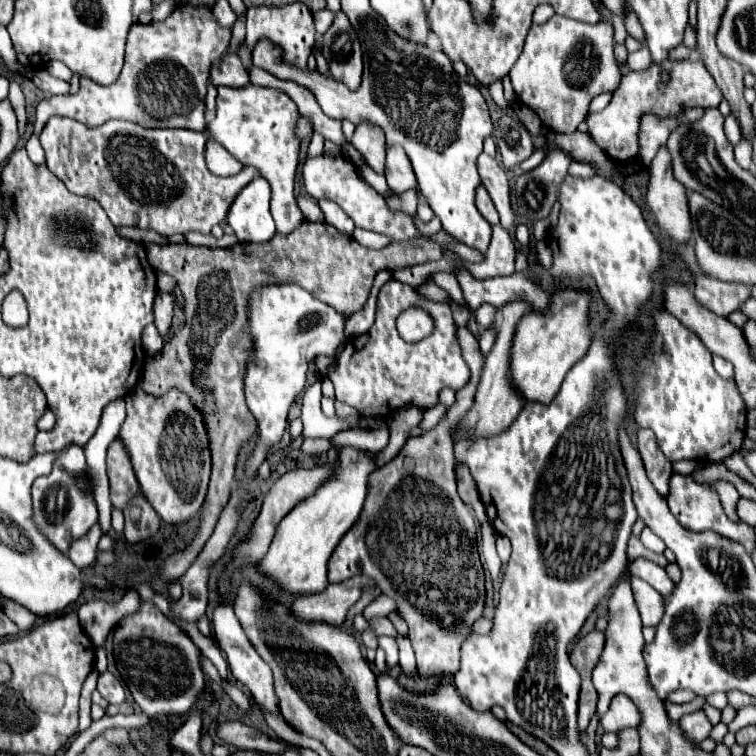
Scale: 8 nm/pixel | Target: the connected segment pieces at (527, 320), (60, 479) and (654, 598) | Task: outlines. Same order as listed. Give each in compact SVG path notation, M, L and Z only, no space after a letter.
M578 290L556 292L548 314L528 312L522 316L514 330L514 340L510 348L510 382L518 388L518 394L526 402L550 404L568 370L582 360L592 342L592 332L588 328L588 306L590 294Z
M70 444L68 448L58 452L52 472L48 476L38 478L32 486L34 522L38 524L38 528L42 528L40 532L60 552L68 552L70 544L74 540L82 538L98 522L98 506L96 506L96 500L94 500L94 492L92 490L82 492L76 486L76 476L82 476L82 478L90 480L90 470L88 470L88 464L86 464L84 448L78 446L78 444Z
M630 578L634 600L644 626L656 626L662 620L662 596L648 582L640 578Z

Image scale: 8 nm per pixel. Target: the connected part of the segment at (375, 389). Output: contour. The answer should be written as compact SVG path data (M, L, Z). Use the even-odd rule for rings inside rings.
M390 280L378 292L374 326L368 332L364 332L362 336L346 340L342 352L338 352L338 356L336 356L336 368L334 368L334 372L330 372L328 378L332 380L332 384L336 388L336 400L338 402L354 406L362 416L388 416L392 410L402 408L402 406L410 406L410 404L418 406L420 410L436 406L438 392L442 388L460 390L466 384L466 380L470 380L470 370L468 370L468 366L460 354L460 346L456 340L456 324L452 320L450 306L422 300L420 296L416 296L412 286L402 284L398 280ZM408 308L420 308L426 314L430 314L434 320L432 334L422 338L416 344L404 342L396 330L396 318Z

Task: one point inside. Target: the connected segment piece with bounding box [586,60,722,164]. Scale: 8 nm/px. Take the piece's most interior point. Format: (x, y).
(615, 129)

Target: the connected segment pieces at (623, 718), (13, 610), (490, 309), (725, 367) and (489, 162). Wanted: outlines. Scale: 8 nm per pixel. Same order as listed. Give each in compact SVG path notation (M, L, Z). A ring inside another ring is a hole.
M614 696L610 708L604 716L600 716L600 724L606 732L620 732L626 728L638 728L640 712L634 708L634 702L628 696Z
M6 600L6 604L8 604L8 606L2 608L2 610L16 622L16 626L18 626L22 632L26 632L26 630L30 630L30 628L34 626L36 616L34 616L30 610L26 610L26 608L10 602L10 600Z
M484 304L484 306L480 306L480 308L478 308L474 314L476 314L476 322L478 322L478 326L480 326L482 330L486 330L486 328L490 326L490 322L494 320L496 310L494 310L494 306Z
M714 356L714 368L716 368L718 374L724 376L724 380L732 380L732 378L734 378L734 368L732 368L732 364L726 362L726 360L722 360L722 358L718 358L718 356Z
M482 152L478 156L478 174L482 180L482 186L486 186L498 214L500 214L500 224L512 226L514 222L514 212L510 208L510 188L508 188L508 176L506 170L488 154Z

